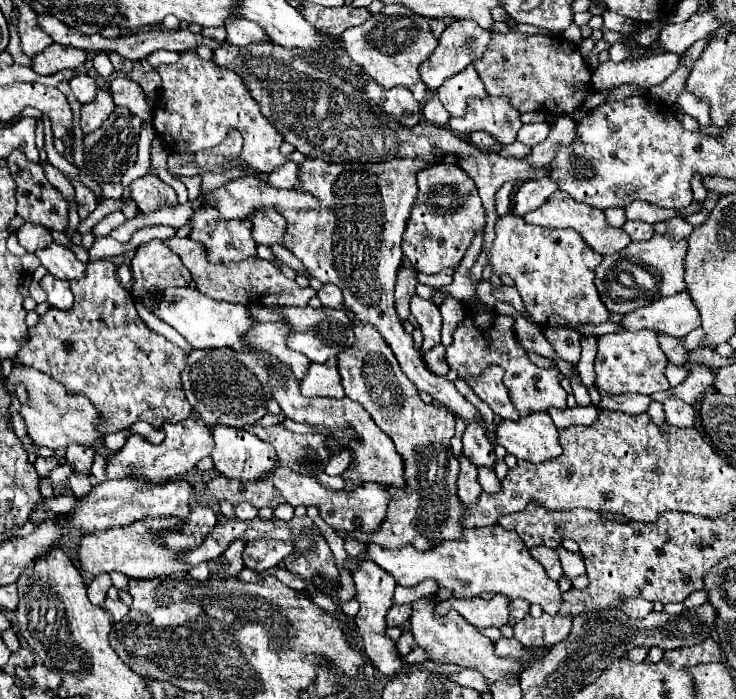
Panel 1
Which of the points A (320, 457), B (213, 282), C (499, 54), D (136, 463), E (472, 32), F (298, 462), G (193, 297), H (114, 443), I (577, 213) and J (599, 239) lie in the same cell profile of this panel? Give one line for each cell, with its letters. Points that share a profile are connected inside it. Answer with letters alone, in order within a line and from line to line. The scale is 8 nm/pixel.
A F
B
C
D
E
G
H
I J

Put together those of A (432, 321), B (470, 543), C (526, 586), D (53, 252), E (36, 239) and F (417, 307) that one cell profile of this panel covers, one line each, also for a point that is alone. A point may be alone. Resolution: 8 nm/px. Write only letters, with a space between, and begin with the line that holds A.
A F
B C
D
E

